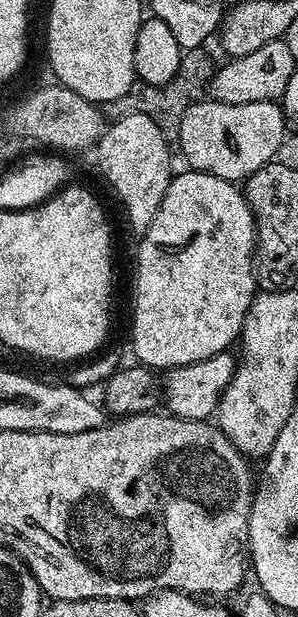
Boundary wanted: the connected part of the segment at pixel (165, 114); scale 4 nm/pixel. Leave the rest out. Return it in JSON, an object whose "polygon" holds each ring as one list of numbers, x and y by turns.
{"polygon":[[204,46,186,48,182,52,179,72,166,86,148,85,147,82,135,79,127,93,101,105,104,118,112,121,137,112,143,113,144,116,151,117,155,125,159,126,170,152,178,152,181,148,179,129,182,128,183,113,190,104,196,102,204,94,215,70,215,62,213,63,205,50,207,49]]}

